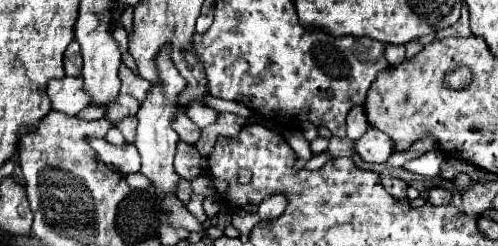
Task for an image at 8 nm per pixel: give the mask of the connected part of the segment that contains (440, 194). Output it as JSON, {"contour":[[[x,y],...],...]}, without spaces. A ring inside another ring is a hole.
{"contour":[[[433,187],[429,191],[427,201],[433,203],[433,205],[447,205],[447,203],[451,203],[451,193],[447,189],[443,189],[443,187]]]}

